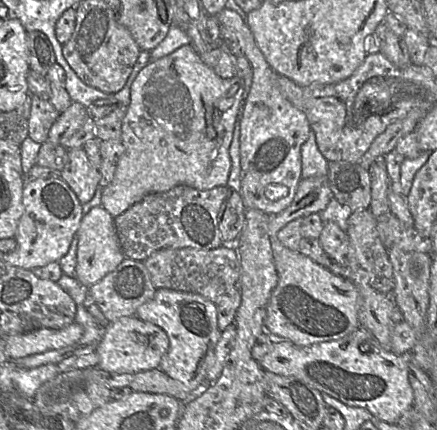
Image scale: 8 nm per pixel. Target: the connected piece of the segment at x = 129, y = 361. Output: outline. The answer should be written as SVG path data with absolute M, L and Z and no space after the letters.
M137 316L121 317L109 323L97 346L98 367L109 373L125 374L149 371L159 367L169 346L166 332L159 326Z

